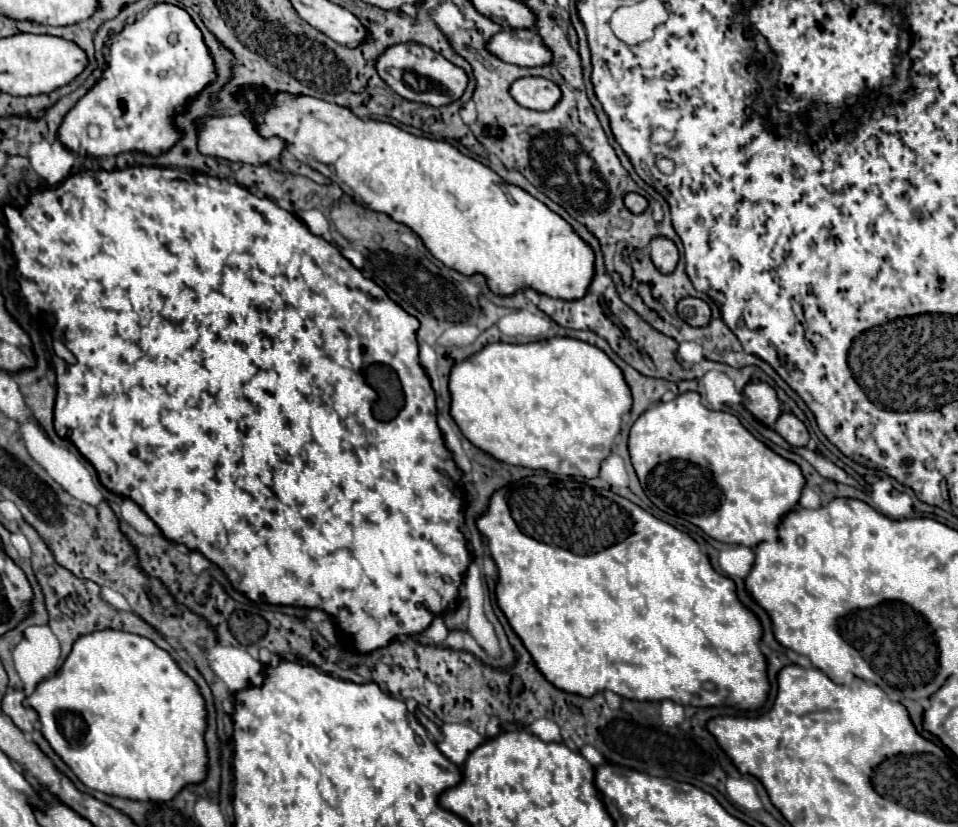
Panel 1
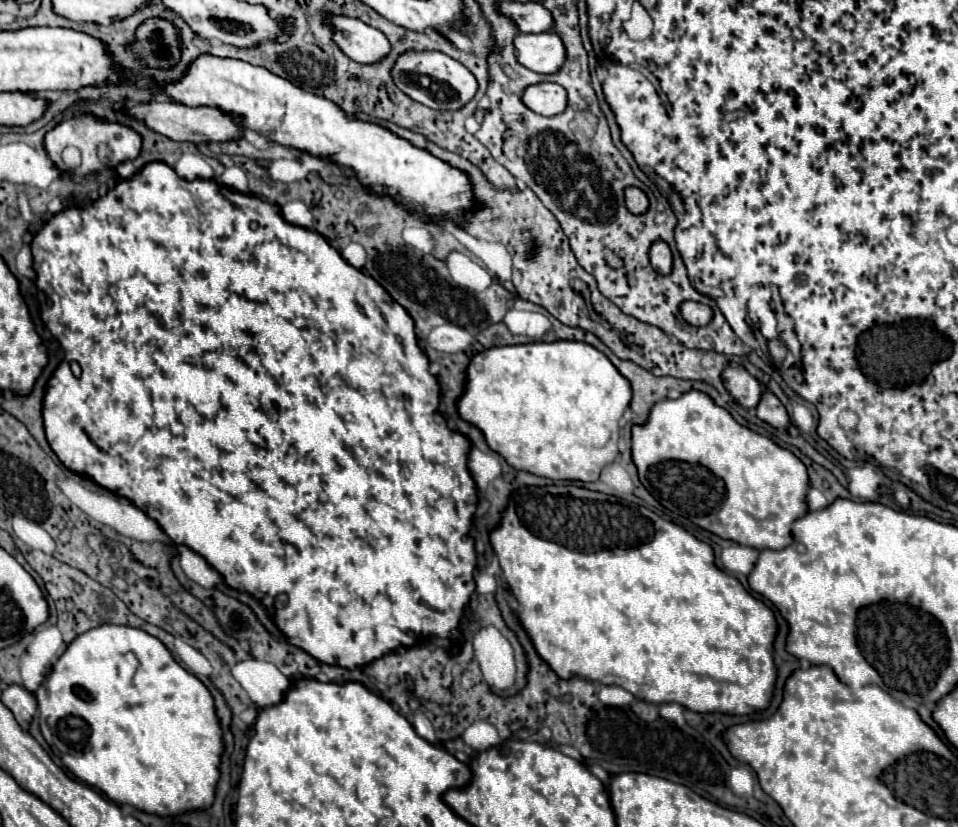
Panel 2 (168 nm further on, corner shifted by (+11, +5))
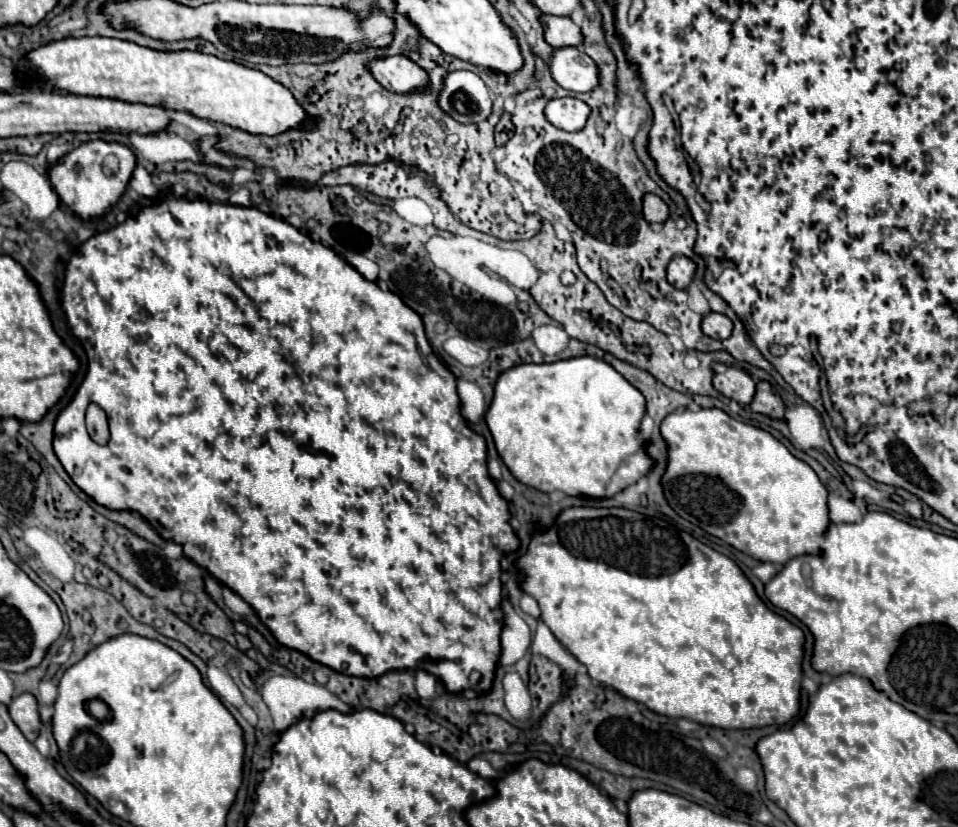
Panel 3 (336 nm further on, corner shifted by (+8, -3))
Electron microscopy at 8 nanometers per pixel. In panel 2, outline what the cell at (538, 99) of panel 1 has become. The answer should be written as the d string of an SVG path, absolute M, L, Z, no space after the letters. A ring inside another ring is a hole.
M537 83L525 87L525 93L521 95L521 101L535 113L551 117L565 109L567 105L567 93L557 83Z

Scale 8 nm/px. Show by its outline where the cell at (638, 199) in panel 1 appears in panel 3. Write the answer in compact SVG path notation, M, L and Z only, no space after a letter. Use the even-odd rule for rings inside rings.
M658 195L644 197L644 217L648 223L664 223L668 219L668 205Z

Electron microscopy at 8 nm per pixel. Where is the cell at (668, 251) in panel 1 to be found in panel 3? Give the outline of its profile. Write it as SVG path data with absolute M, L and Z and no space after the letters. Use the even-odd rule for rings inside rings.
M674 257L668 265L668 281L676 287L676 289L688 289L688 285L694 279L696 273L696 263L688 257Z

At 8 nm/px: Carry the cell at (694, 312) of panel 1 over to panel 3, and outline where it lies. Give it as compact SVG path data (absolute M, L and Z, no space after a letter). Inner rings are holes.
M708 313L702 321L702 331L712 339L728 339L732 335L732 321L720 313Z

